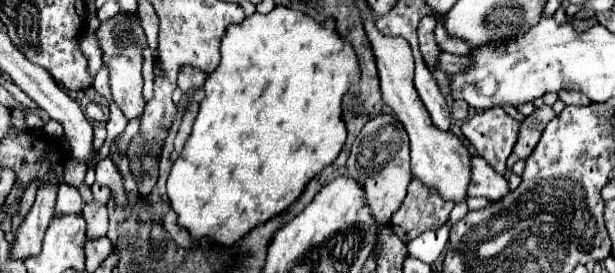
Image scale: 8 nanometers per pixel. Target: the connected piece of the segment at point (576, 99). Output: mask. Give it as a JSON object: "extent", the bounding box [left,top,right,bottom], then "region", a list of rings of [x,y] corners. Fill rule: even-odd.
{"extent":[559,92,591,106],"region":[[[561,92],[559,100],[563,100],[565,104],[579,104],[579,106],[591,104],[591,100],[587,100],[587,96],[583,96],[579,92]]]}

